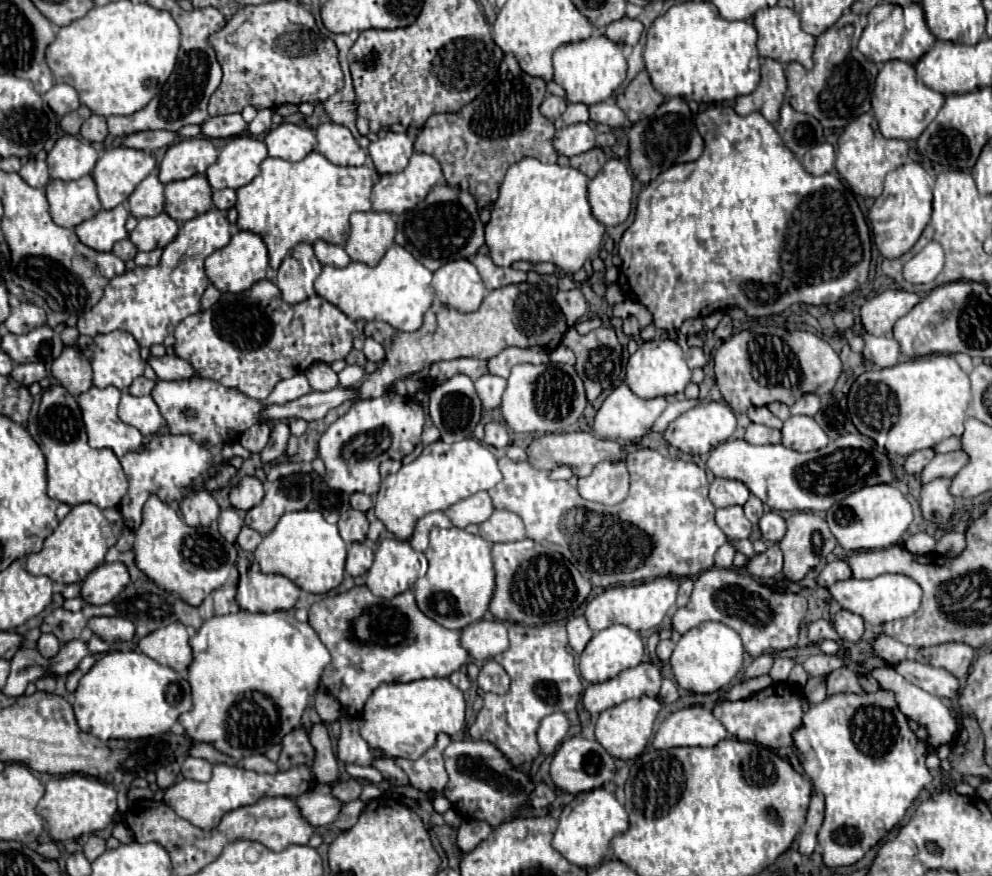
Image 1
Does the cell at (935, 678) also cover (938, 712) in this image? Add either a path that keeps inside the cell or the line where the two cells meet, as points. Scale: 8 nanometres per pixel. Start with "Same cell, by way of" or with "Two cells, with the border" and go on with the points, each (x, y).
Two cells, with the border (893, 666), (907, 682), (921, 687), (932, 695), (941, 697), (946, 702)

